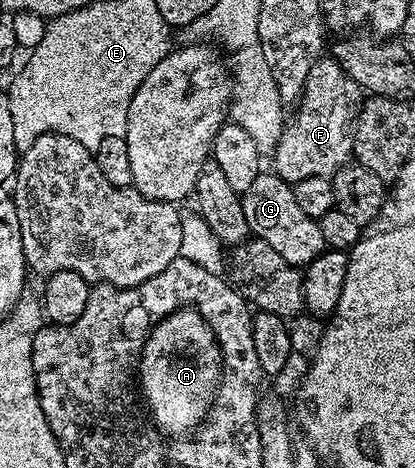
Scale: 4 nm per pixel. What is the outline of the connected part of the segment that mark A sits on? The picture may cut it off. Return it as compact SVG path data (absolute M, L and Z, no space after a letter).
M187 307L177 309L155 325L137 367L140 397L162 433L193 434L205 422L222 380L222 347L200 314Z

